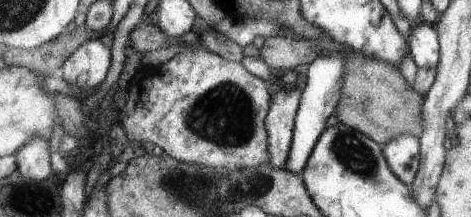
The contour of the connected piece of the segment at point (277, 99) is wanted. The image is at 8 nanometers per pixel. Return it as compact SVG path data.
M284 88L273 94L271 111L267 116L269 165L276 169L284 168L291 150L291 136L295 112L299 110L301 89Z

